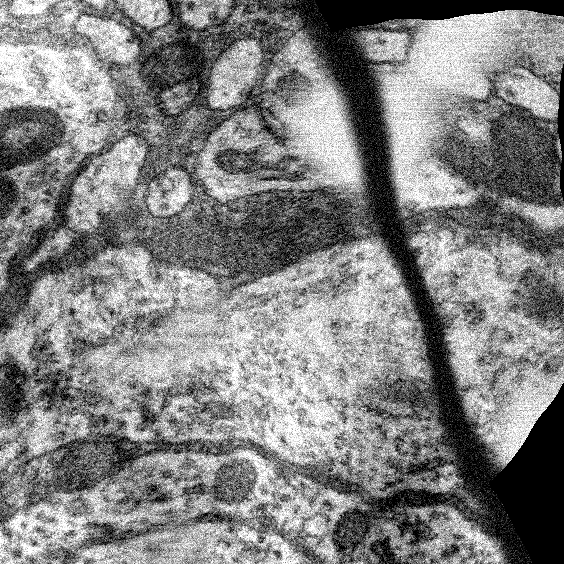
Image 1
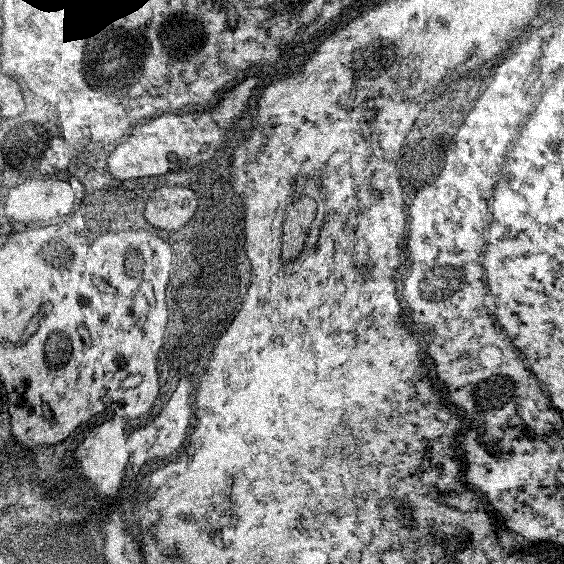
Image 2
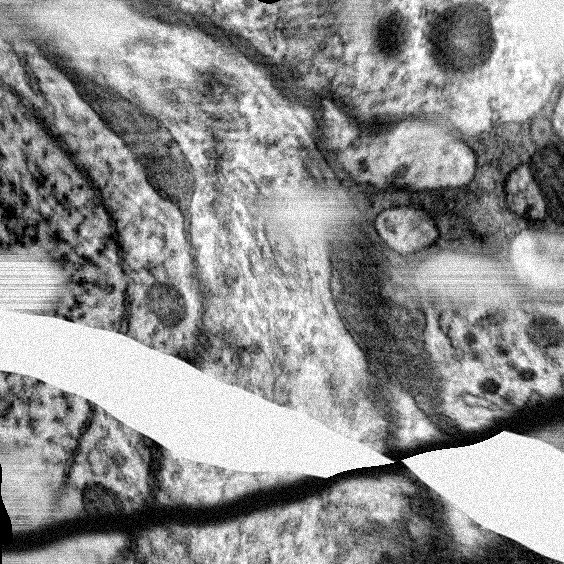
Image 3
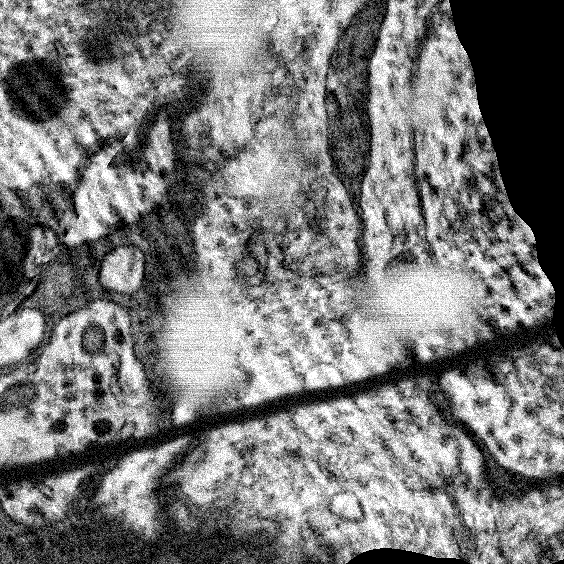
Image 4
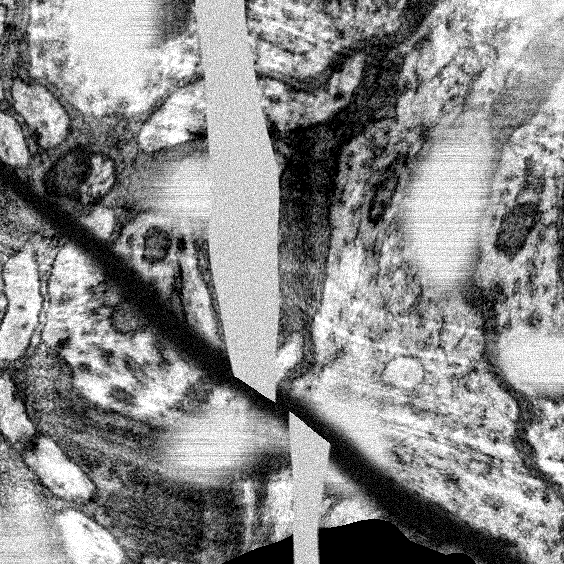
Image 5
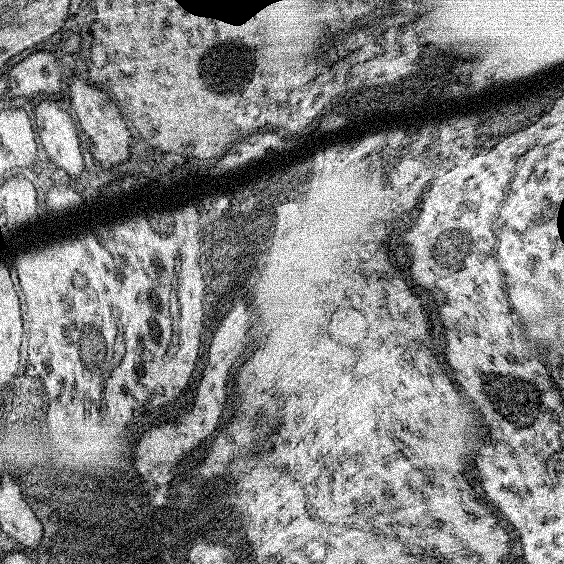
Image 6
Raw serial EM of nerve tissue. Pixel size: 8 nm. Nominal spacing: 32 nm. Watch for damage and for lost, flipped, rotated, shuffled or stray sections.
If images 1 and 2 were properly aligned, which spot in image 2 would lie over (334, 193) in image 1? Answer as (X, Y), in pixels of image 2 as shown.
(167, 334)

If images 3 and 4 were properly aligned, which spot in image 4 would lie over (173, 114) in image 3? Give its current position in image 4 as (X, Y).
(314, 62)

